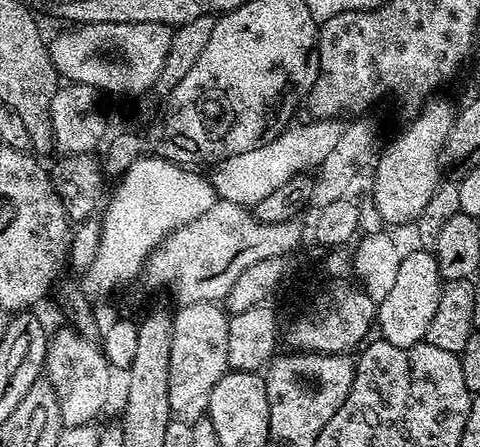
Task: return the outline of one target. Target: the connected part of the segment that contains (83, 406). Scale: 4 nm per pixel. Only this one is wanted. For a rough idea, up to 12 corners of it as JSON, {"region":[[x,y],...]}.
{"region":[[73,330],[50,339],[44,375],[65,428],[92,425],[111,369]]}

